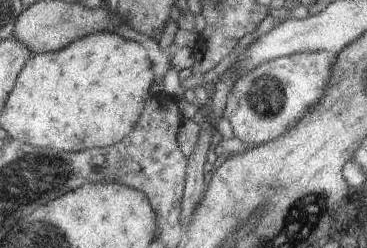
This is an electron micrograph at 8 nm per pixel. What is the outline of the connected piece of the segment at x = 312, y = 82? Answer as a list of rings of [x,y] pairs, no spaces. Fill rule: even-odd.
[[[327,50],[295,52],[255,66],[232,83],[221,117],[230,123],[233,135],[245,143],[259,145],[274,140],[306,116],[323,97],[336,55]]]

